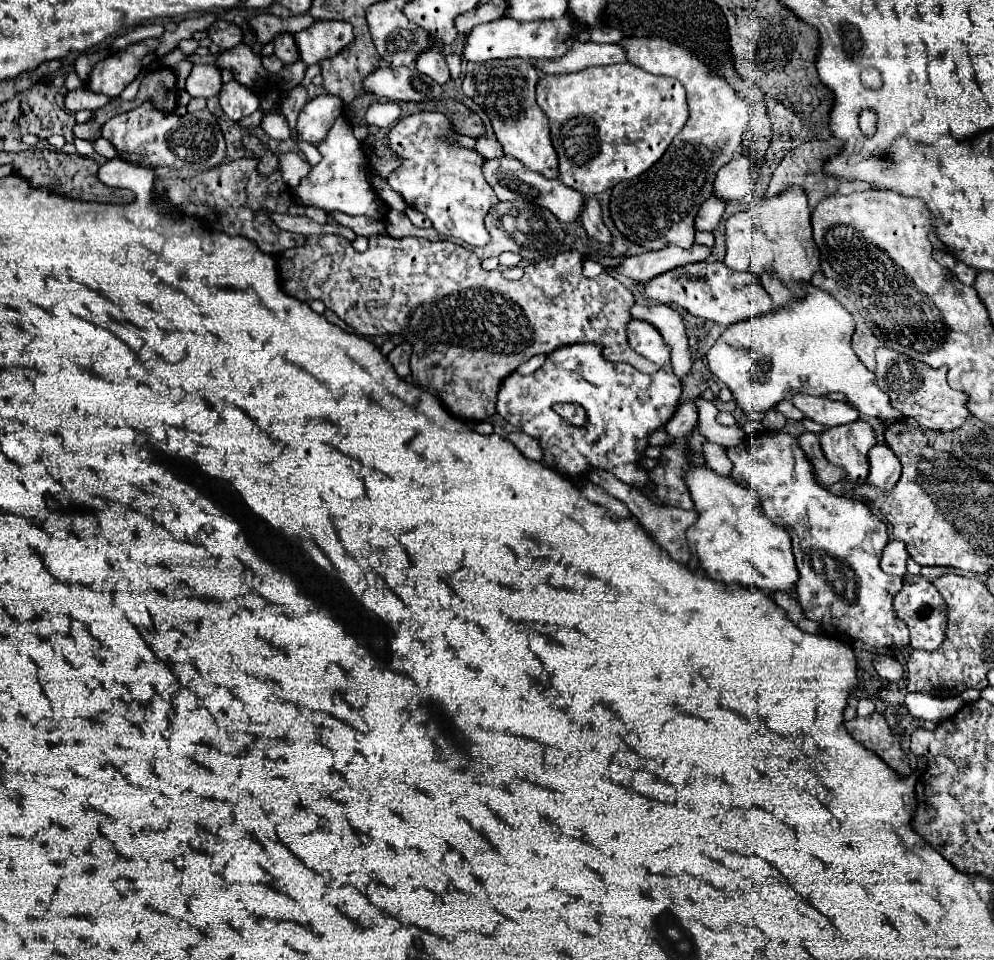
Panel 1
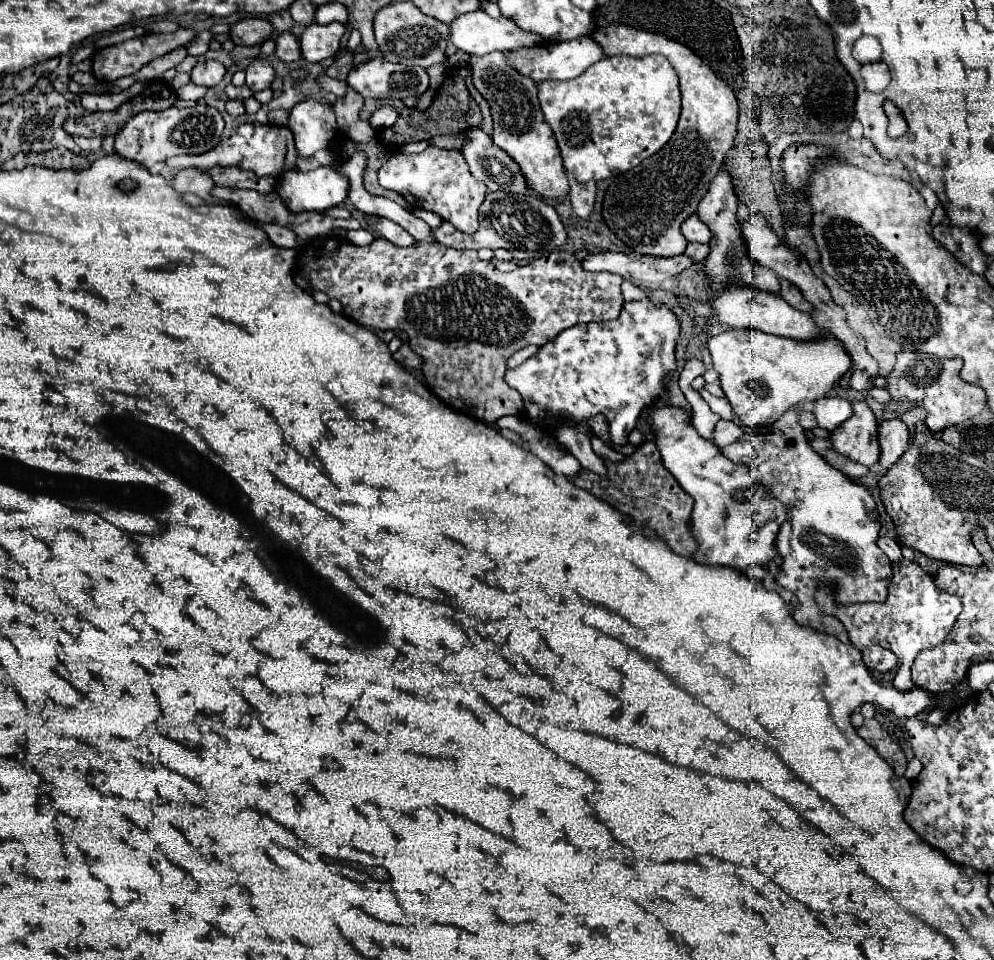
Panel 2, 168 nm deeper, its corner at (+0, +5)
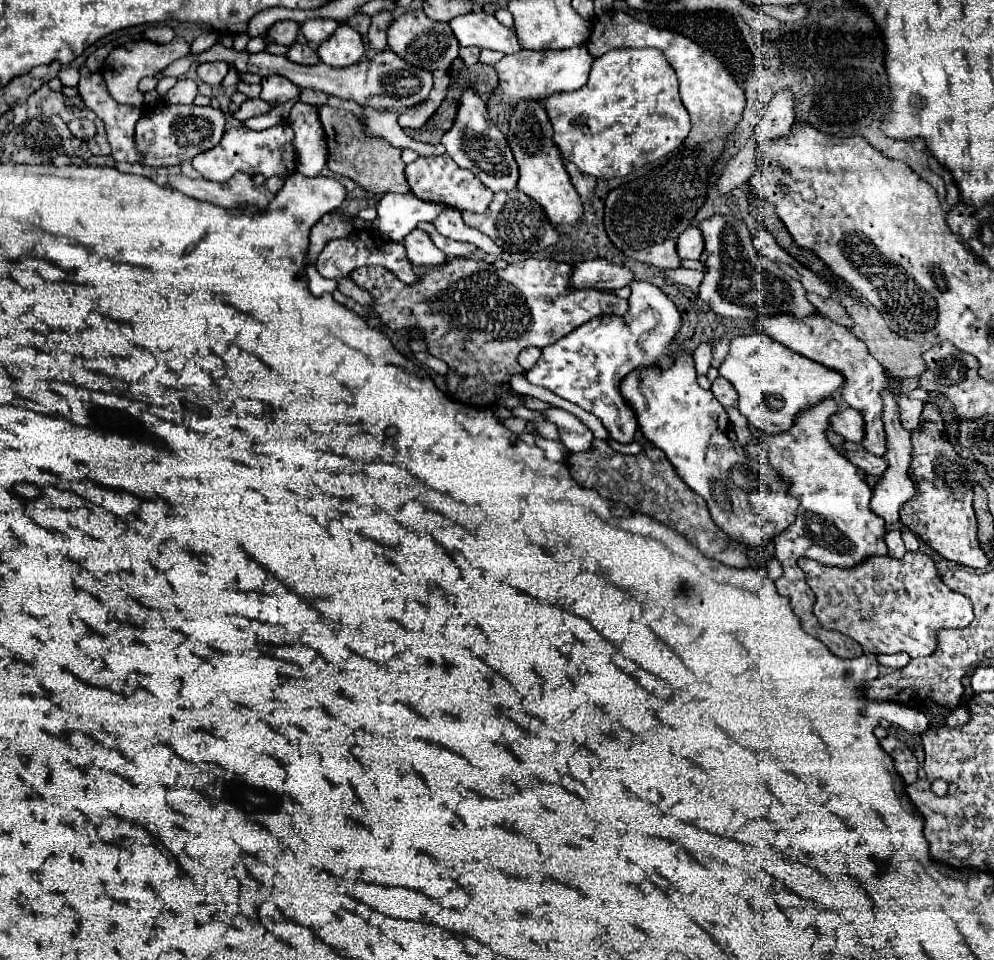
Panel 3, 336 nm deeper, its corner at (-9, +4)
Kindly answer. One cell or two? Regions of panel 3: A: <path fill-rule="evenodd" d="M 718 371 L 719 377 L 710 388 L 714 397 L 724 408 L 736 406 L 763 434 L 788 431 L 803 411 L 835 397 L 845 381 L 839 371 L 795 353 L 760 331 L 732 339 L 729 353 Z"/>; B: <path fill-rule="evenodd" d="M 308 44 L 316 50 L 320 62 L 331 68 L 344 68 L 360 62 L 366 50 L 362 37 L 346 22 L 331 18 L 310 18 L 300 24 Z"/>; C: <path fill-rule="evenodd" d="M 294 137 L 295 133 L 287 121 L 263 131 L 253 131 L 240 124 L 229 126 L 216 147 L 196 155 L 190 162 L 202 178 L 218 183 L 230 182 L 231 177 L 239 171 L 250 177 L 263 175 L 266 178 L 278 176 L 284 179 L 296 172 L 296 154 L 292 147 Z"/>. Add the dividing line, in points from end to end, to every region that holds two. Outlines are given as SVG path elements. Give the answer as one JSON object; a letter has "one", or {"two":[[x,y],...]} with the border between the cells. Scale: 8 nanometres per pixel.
{"A":{"two":[[719,376],[722,376],[737,393],[736,405]]},"B":{"two":[[340,24],[327,38],[315,49]]},"C":"one"}

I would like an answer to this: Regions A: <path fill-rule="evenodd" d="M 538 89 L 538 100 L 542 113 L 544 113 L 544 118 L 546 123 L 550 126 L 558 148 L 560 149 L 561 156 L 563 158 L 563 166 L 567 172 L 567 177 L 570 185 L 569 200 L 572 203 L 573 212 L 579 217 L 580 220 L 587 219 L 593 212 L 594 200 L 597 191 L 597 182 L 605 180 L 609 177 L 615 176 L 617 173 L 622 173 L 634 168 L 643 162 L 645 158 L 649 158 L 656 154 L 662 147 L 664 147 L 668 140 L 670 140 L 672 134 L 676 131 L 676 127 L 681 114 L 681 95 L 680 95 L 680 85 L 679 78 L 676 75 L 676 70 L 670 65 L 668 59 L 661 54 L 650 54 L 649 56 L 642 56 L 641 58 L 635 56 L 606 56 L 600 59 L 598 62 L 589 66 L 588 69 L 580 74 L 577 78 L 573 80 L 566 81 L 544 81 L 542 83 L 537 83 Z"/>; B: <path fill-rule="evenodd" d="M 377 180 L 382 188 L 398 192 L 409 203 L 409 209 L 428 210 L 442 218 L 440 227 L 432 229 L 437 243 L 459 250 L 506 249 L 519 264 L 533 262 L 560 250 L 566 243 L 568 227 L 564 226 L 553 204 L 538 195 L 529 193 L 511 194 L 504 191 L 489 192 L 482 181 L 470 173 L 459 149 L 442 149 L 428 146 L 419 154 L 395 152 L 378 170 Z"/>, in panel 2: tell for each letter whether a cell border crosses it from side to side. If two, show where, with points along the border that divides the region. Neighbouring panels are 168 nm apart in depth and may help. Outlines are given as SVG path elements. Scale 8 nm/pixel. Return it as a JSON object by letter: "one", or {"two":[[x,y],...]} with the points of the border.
{"A":{"two":[[567,173],[570,172],[581,182],[588,180],[597,181]]},"B":{"two":[[487,191],[479,205],[478,225],[471,233],[463,232],[448,221],[443,221]]}}

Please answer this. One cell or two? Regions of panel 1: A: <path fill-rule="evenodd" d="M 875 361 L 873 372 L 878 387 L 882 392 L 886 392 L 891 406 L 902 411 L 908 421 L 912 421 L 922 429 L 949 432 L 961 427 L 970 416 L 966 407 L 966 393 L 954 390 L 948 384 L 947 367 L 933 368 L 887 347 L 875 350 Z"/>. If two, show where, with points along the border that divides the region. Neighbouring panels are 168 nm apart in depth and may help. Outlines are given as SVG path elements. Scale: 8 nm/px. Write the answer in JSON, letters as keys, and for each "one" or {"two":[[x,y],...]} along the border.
{"A":"one"}

